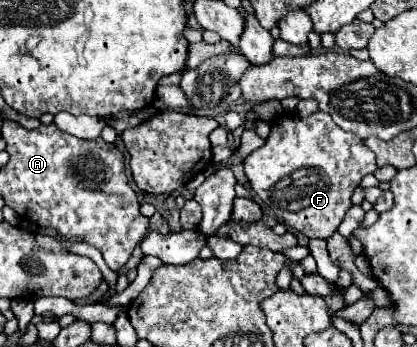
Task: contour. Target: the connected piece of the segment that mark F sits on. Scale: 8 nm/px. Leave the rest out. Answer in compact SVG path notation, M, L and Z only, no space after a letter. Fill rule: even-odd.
M316 112L308 118L296 114L282 116L272 124L270 136L266 138L264 146L250 152L244 160L244 172L256 196L296 232L308 238L324 238L324 240L336 232L346 210L352 206L350 196L354 188L360 184L360 180L366 174L372 174L374 170L376 170L376 156L364 146L364 140L360 140L352 132L344 132L342 128L338 128L332 122L332 118L324 112Z

